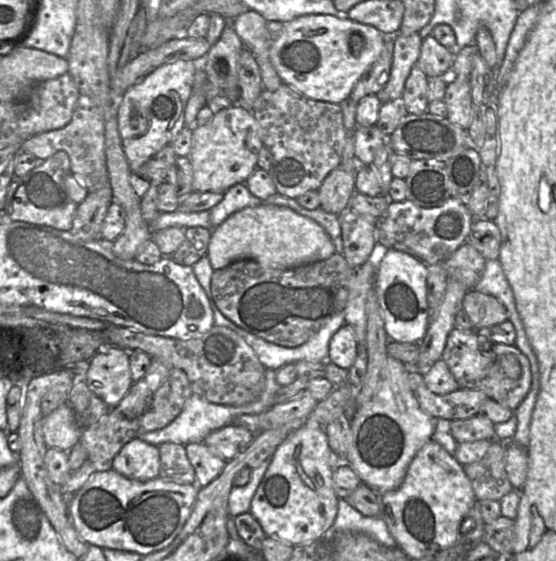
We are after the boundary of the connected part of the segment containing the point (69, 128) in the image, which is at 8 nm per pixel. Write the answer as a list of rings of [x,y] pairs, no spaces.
[[[80,94],[70,122],[63,128],[36,134],[20,145],[20,151],[35,155],[40,161],[46,160],[59,151],[67,153],[71,174],[88,190],[96,191],[109,183],[105,156],[104,122],[100,109],[87,95]]]

